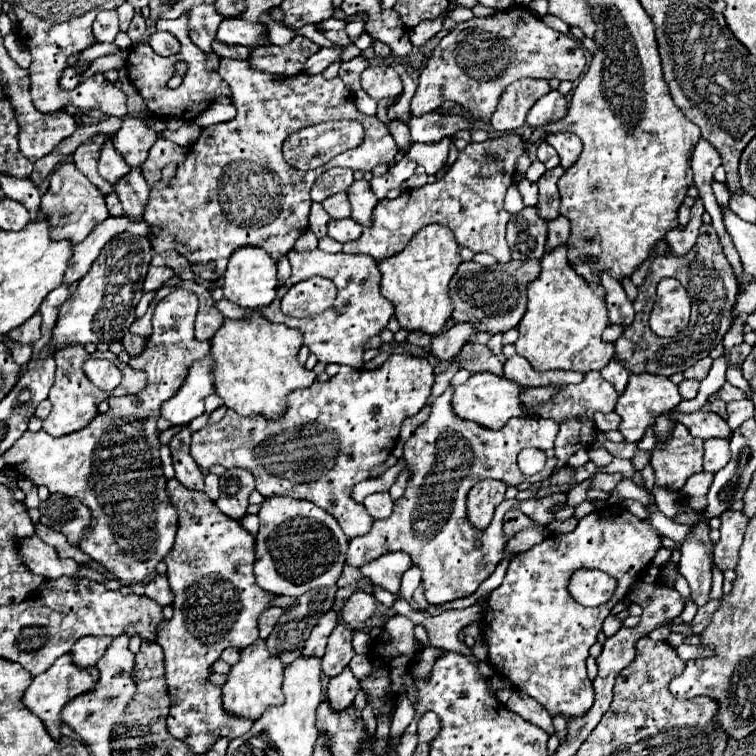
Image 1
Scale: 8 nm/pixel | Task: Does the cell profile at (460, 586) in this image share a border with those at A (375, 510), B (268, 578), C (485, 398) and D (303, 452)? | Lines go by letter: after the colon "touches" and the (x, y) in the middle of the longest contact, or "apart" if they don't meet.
A: touches (389, 515)
B: touches (345, 553)
C: touches (479, 423)
D: touches (365, 533)

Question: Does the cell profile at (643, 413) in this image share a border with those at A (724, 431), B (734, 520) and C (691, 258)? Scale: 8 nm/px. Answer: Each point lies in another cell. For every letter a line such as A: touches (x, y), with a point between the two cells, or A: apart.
A: touches (667, 411)
B: apart
C: touches (649, 372)

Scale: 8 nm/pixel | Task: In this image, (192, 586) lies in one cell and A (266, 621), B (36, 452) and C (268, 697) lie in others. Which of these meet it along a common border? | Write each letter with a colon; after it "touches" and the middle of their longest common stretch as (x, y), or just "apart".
A: touches (258, 618)
B: touches (177, 518)
C: touches (229, 711)

